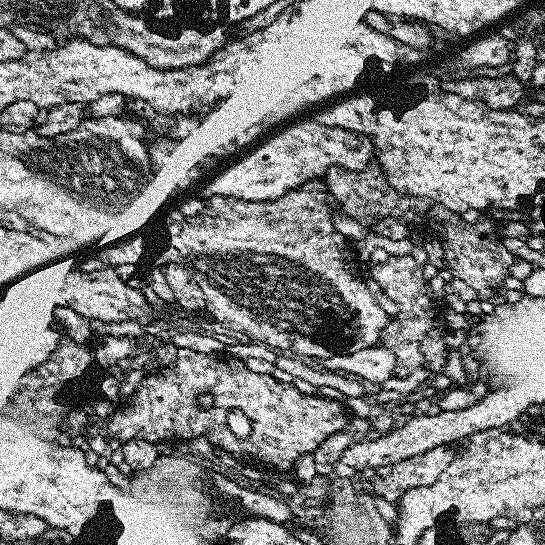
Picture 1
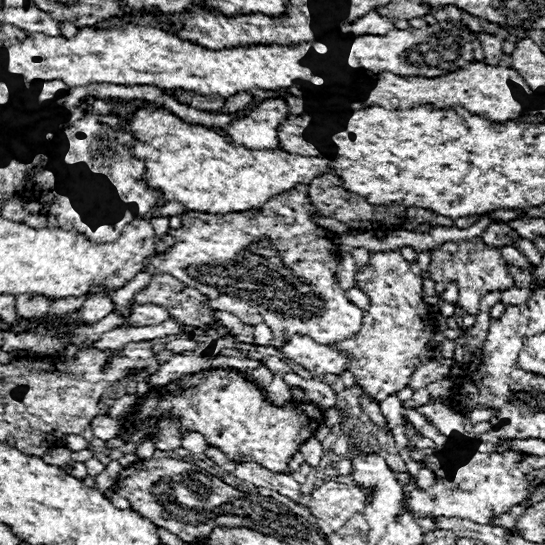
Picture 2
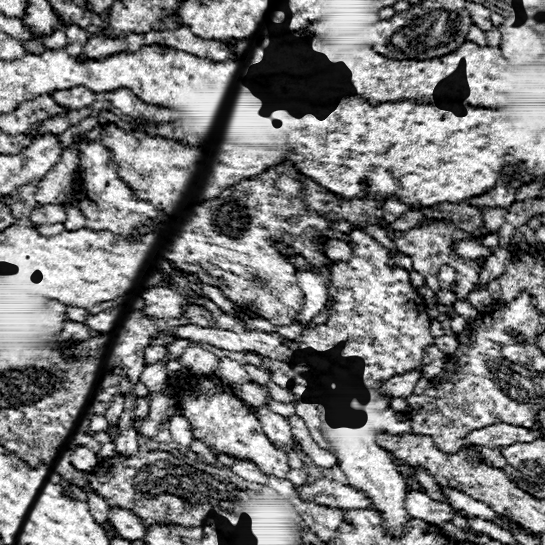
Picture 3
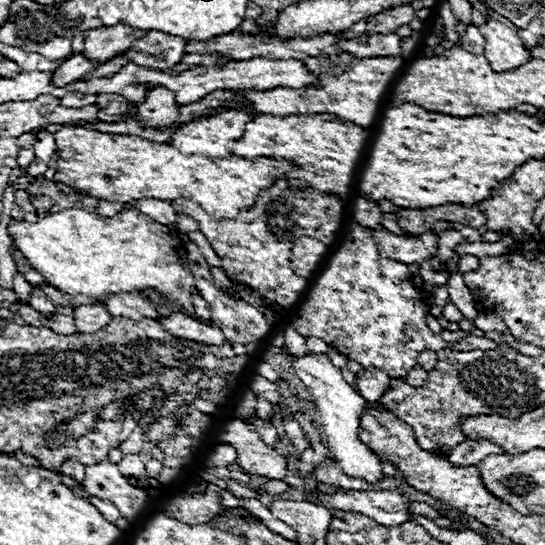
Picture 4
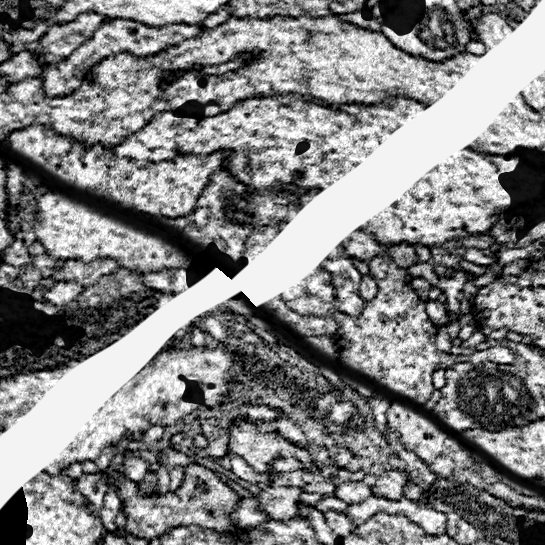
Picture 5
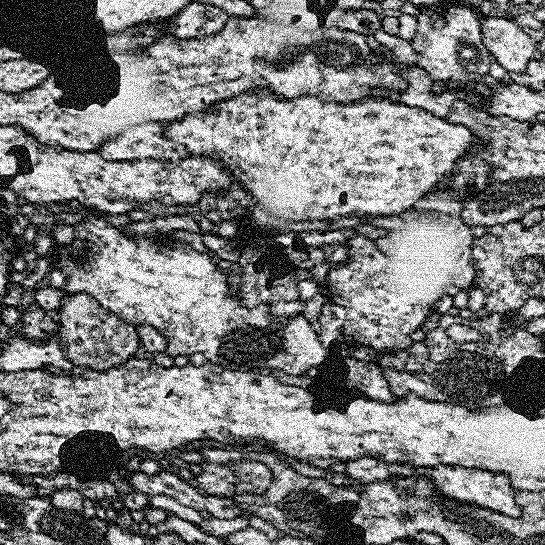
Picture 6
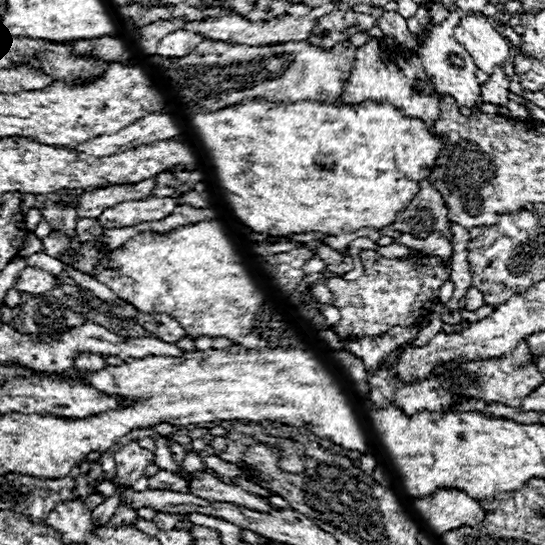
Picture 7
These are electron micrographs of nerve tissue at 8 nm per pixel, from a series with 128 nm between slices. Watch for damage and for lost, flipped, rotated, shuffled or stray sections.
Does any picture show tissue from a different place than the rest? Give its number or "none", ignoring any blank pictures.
none

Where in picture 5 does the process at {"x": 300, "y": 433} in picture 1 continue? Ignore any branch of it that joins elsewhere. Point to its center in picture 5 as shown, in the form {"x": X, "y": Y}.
{"x": 260, "y": 448}

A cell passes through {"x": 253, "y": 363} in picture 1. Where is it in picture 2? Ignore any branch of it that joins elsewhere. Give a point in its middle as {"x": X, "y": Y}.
{"x": 262, "y": 375}

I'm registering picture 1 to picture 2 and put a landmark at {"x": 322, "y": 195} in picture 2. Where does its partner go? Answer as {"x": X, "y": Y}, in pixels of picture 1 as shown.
{"x": 349, "y": 181}

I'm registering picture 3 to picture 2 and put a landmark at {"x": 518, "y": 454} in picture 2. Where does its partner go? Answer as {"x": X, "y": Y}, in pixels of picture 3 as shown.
{"x": 520, "y": 443}

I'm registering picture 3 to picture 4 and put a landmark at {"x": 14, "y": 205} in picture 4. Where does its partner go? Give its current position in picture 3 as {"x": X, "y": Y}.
{"x": 28, "y": 219}

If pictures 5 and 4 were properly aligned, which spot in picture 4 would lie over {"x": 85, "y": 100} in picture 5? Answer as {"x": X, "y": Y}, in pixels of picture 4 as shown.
{"x": 115, "y": 105}

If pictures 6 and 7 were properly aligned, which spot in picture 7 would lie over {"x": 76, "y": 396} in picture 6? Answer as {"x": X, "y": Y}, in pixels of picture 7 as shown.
{"x": 80, "y": 388}

